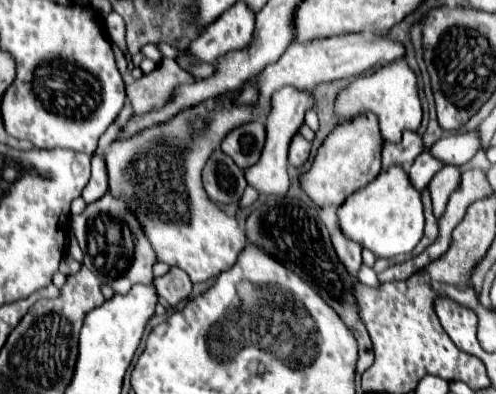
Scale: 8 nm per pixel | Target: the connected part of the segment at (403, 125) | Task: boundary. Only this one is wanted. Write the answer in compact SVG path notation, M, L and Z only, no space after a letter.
M393 61L379 69L375 69L369 75L355 77L345 89L341 89L335 97L335 117L337 123L353 121L359 115L373 113L379 119L379 129L383 141L399 143L399 137L403 131L417 131L421 125L421 101L417 93L417 79L415 73L409 69L405 61Z

